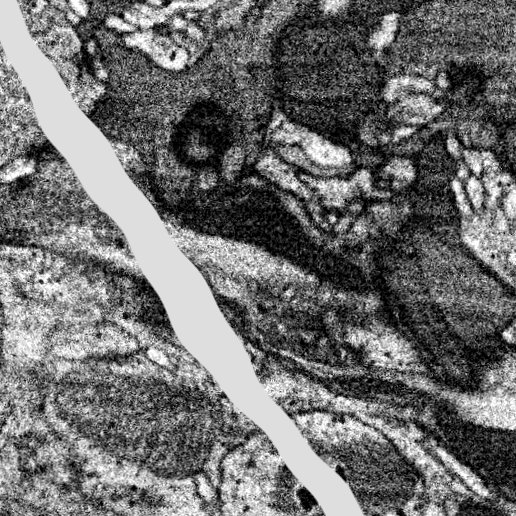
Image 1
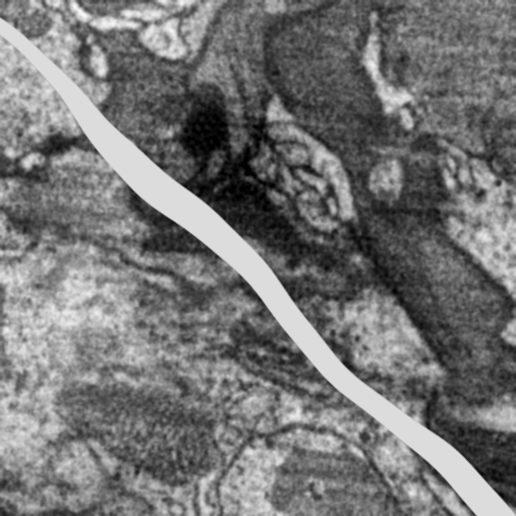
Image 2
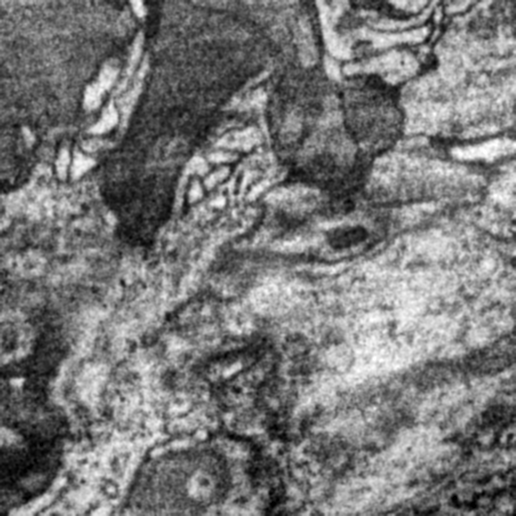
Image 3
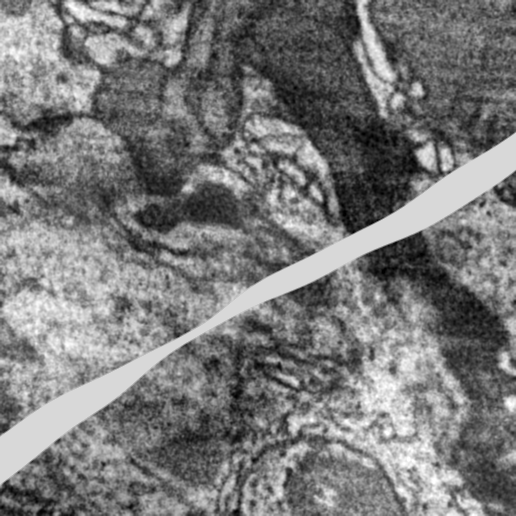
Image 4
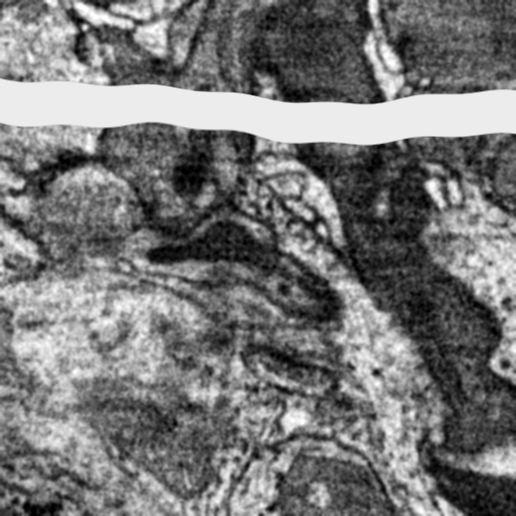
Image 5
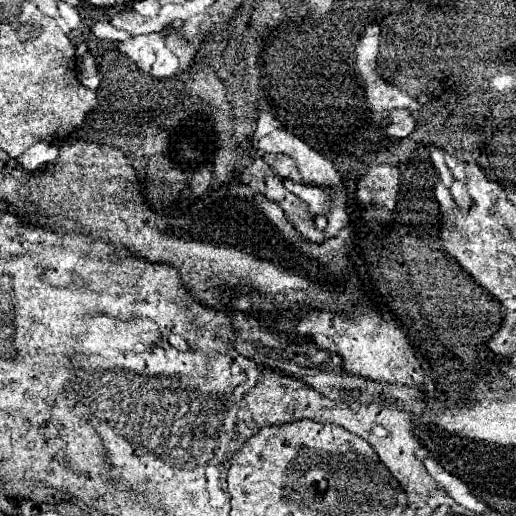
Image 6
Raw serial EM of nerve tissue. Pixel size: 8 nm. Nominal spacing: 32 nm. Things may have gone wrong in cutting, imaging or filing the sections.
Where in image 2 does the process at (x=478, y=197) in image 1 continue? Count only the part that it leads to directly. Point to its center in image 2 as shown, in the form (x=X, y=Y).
(x=464, y=177)

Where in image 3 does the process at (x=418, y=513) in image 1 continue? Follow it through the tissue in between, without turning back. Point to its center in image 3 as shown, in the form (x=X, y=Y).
(x=188, y=493)

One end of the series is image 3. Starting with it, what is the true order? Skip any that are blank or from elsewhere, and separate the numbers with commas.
3, 4, 5, 2, 6, 1

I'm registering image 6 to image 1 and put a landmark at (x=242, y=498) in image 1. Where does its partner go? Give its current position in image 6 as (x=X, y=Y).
(x=251, y=492)

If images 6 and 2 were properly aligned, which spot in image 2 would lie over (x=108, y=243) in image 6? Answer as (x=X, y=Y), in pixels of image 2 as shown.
(x=98, y=254)

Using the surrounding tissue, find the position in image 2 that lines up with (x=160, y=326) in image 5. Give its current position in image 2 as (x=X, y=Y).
(x=152, y=323)

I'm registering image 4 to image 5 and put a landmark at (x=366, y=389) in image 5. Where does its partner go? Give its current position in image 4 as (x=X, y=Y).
(x=377, y=387)

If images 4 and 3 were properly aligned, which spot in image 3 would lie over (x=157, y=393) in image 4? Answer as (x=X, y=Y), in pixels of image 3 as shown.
(x=364, y=384)

